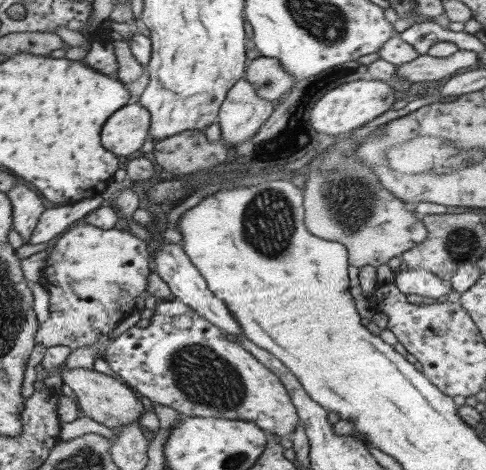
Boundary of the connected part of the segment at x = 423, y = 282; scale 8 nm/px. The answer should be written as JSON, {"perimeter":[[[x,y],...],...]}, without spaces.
{"perimeter":[[[420,269],[399,272],[393,283],[404,296],[414,294],[436,300],[438,297],[452,292],[449,280],[443,281],[429,271]]]}

